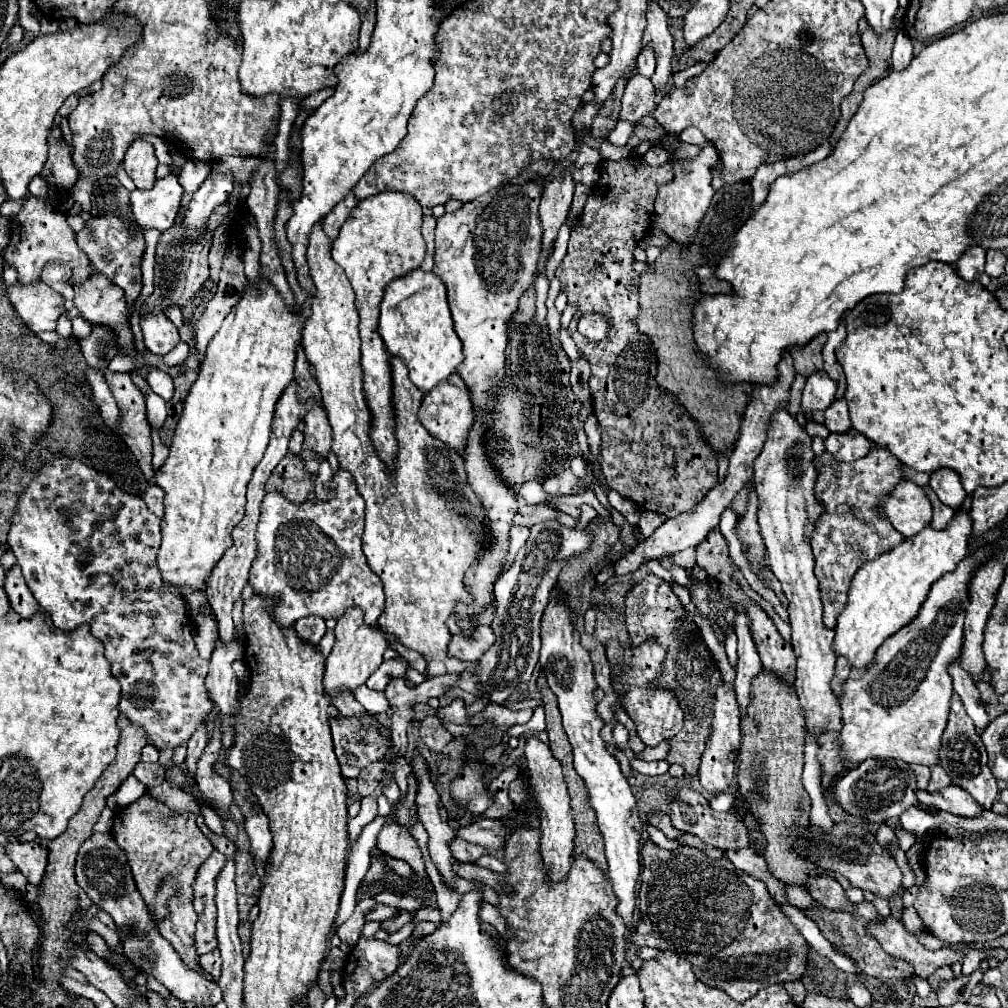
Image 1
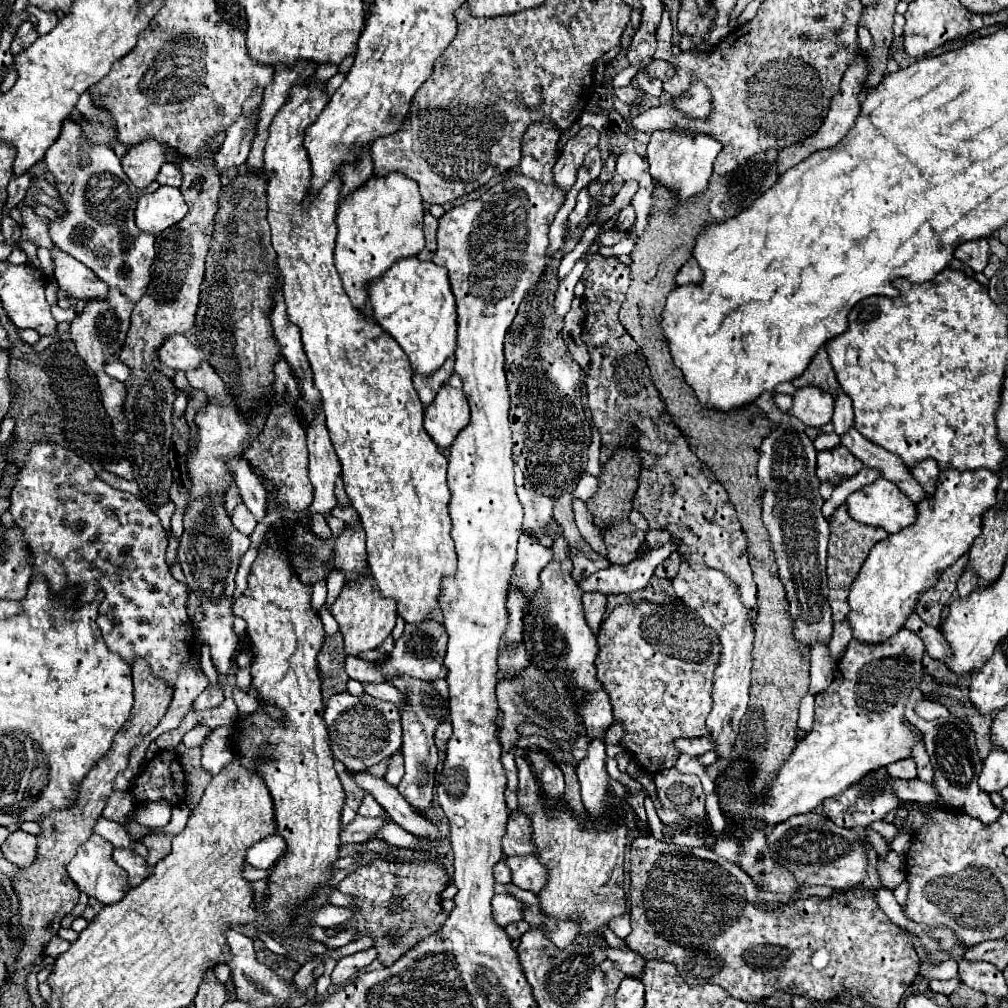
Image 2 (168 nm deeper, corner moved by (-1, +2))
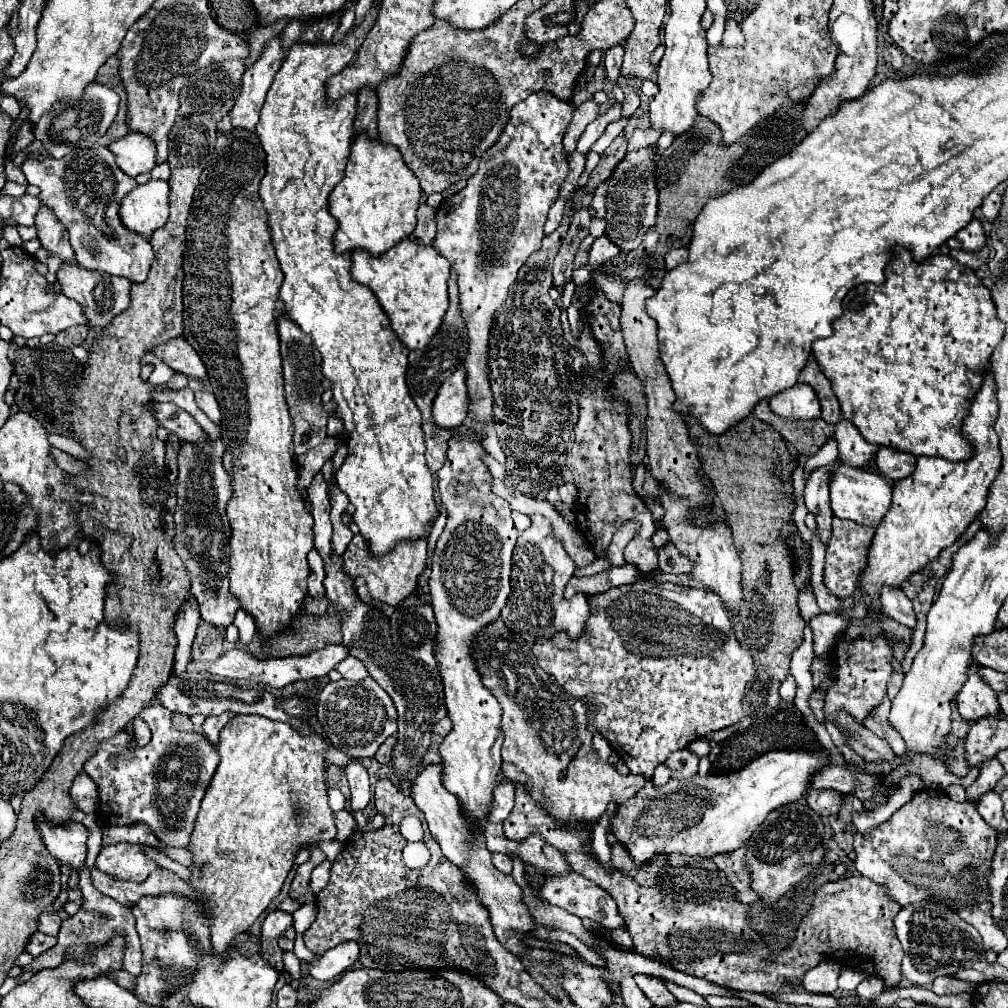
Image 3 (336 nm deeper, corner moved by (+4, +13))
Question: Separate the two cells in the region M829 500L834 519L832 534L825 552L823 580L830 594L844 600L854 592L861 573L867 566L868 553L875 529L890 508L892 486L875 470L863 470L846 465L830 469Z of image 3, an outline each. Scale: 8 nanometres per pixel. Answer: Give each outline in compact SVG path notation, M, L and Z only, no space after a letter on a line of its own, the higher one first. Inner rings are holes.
M840 465L831 467L830 478L829 500L834 517L876 529L892 502L892 486L886 477L873 469L868 471Z
M834 517L830 542L825 552L823 570L825 588L830 594L841 600L848 599L853 594L852 592L855 591L854 589L861 578L861 573L864 573L866 569L868 553L874 534L874 527L861 526L850 520Z

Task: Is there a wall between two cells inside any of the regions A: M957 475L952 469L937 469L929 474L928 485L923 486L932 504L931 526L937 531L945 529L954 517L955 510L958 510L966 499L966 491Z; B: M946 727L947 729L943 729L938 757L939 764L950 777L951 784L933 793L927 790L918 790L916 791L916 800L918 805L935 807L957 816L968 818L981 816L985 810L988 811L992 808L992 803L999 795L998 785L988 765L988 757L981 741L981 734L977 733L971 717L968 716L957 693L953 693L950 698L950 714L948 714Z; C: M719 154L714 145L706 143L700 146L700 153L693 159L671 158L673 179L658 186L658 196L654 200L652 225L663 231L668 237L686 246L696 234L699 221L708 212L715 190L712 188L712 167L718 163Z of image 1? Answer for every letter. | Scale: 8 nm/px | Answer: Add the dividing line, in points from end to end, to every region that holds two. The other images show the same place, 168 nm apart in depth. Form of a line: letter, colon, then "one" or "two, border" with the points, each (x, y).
A: two, border (929, 485), (937, 498), (954, 510)
B: two, border (951, 784), (962, 788), (984, 810)
C: one

